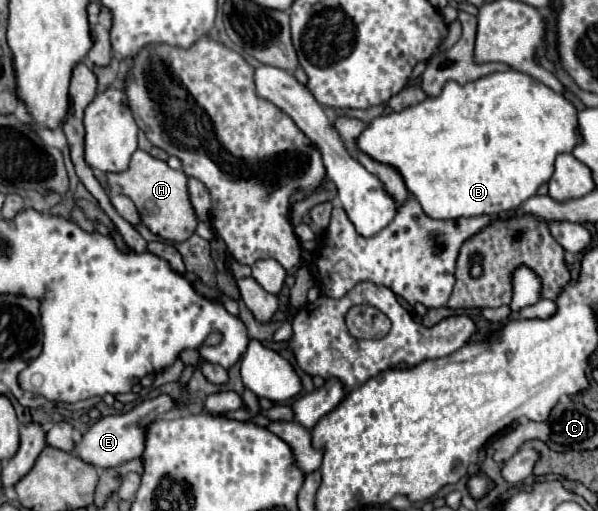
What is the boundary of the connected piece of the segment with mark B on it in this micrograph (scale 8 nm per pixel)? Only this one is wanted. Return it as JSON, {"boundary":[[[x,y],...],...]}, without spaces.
{"boundary":[[[508,69],[490,73],[468,85],[450,81],[438,97],[428,97],[414,107],[376,117],[358,137],[358,145],[376,161],[394,165],[402,173],[408,191],[420,201],[424,213],[430,217],[458,219],[496,215],[516,209],[528,197],[536,195],[538,187],[550,181],[556,155],[570,153],[582,143],[576,113],[574,103],[562,93],[552,91],[526,73]]]}

